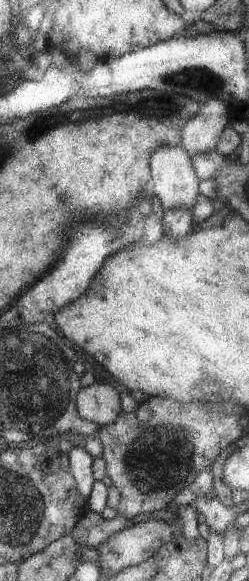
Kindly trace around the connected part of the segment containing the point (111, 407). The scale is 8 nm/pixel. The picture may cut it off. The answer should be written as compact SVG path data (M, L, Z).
M97 382L83 387L78 394L78 411L84 419L102 428L115 422L123 413L121 394L109 382Z

